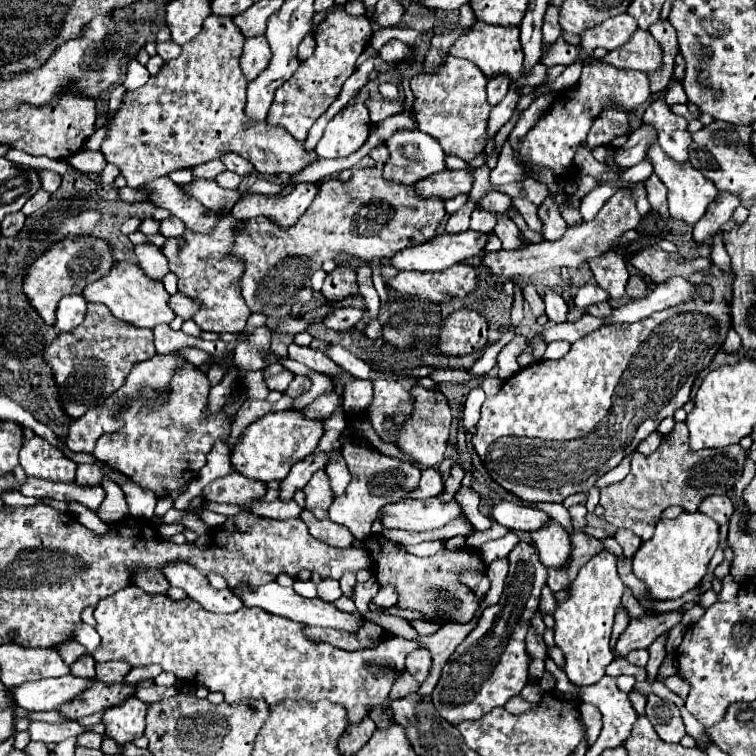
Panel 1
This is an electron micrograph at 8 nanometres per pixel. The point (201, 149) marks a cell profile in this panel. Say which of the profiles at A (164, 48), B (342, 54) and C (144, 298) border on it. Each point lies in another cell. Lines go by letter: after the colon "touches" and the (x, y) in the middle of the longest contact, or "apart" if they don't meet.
A: touches (176, 56)
B: touches (285, 130)
C: apart

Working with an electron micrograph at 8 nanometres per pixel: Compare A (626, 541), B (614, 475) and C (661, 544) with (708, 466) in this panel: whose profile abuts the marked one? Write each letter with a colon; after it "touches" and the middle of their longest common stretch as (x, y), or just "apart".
A: touches (630, 530)
B: touches (625, 475)
C: touches (654, 531)

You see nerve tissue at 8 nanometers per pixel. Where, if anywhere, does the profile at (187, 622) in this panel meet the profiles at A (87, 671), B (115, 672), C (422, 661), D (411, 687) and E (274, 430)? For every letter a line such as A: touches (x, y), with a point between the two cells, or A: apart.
A: touches (93, 658)
B: touches (117, 659)
C: touches (408, 654)
D: touches (392, 682)
E: apart

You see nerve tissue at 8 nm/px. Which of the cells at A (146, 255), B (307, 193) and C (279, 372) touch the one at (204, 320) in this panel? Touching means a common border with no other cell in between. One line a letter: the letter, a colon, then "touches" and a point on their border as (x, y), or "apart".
A: touches (166, 259)
B: touches (236, 216)
C: apart

